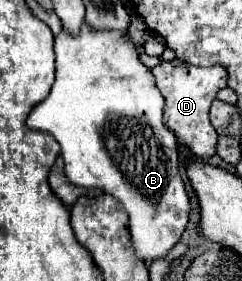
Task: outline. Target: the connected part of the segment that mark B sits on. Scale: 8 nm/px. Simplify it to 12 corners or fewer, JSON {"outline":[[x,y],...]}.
{"outline":[[127,35],[55,37],[27,125],[167,257],[191,205],[165,99]]}

